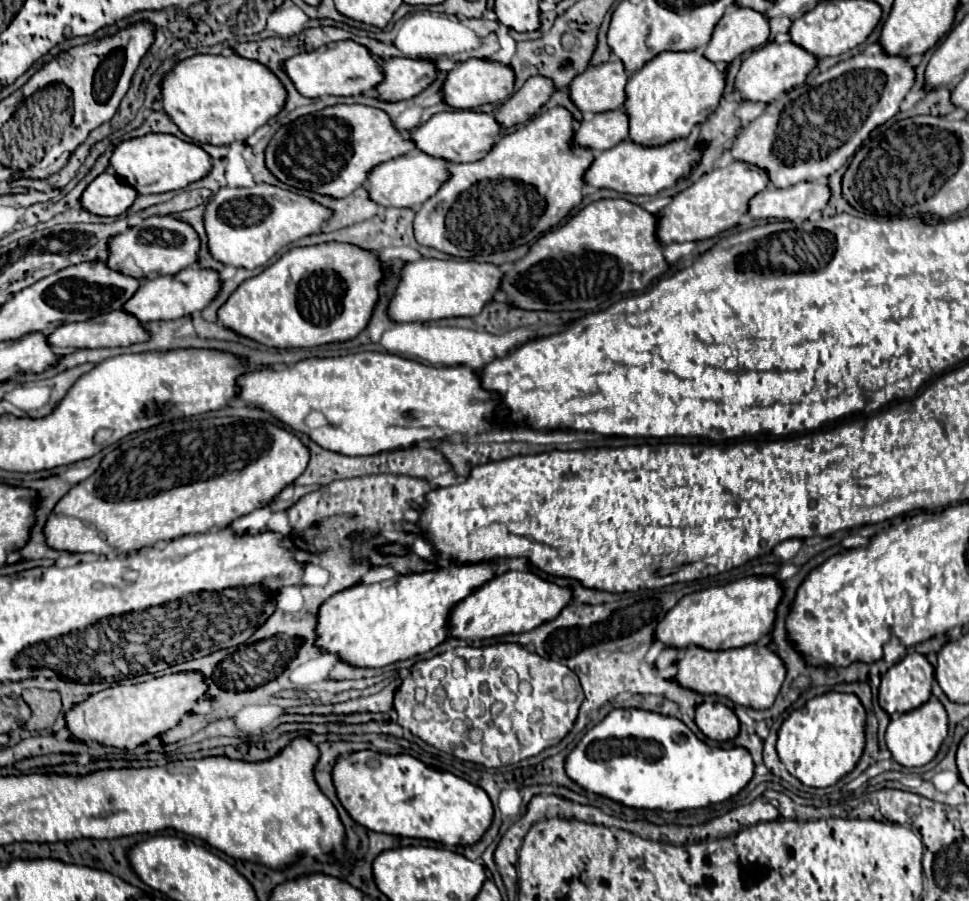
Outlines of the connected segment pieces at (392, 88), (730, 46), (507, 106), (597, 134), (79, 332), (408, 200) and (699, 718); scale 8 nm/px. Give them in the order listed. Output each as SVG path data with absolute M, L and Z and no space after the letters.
M389 58L381 64L383 80L375 86L377 98L385 102L399 102L417 96L437 76L437 68L429 60Z
M731 6L715 26L715 32L703 52L707 60L733 62L747 50L769 42L769 22L751 8Z
M543 76L529 78L521 90L517 90L509 100L505 100L499 110L495 112L495 120L501 128L513 128L517 124L527 122L533 118L539 108L551 98L553 94L553 82Z
M611 110L603 114L595 114L593 120L581 122L575 128L573 146L591 148L595 152L609 150L623 142L629 134L629 120L623 110Z
M121 310L107 312L107 316L95 316L95 320L61 324L47 336L49 346L59 346L59 348L111 348L111 346L129 346L145 340L149 340L149 334L141 326L141 322L135 316L125 314Z
M413 152L399 156L395 160L389 160L387 164L377 164L371 170L371 176L367 178L367 190L369 198L379 206L395 206L395 208L419 208L427 198L431 198L441 184L449 178L447 162L427 156L423 152Z
M703 702L697 706L695 724L707 738L717 742L733 740L739 734L739 720L735 712L721 702Z

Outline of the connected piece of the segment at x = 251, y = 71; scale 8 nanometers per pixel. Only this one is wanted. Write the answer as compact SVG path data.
M195 54L175 64L175 68L161 82L161 102L163 112L179 126L179 130L199 144L227 146L235 140L249 138L257 128L267 124L269 118L279 114L285 104L285 88L275 74L271 74L263 64L255 60L241 58L237 54L231 56L211 56L211 54Z

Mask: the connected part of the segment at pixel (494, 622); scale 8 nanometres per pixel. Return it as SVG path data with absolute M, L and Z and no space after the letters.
M529 570L523 572L505 572L501 576L495 576L475 592L471 592L467 598L463 598L449 614L447 626L449 634L459 640L487 640L487 638L499 638L507 634L521 634L529 632L543 622L549 622L559 616L559 612L565 608L565 604L571 600L569 588L559 588L553 582L541 580Z

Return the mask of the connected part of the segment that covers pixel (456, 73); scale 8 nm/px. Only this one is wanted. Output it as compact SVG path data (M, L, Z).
M469 58L465 62L459 62L445 78L445 82L441 84L441 92L443 92L443 100L455 108L455 110L471 110L477 108L481 104L489 104L489 102L503 102L505 98L509 98L513 94L513 84L515 84L515 74L509 66L501 66L489 60L477 60L477 58Z

